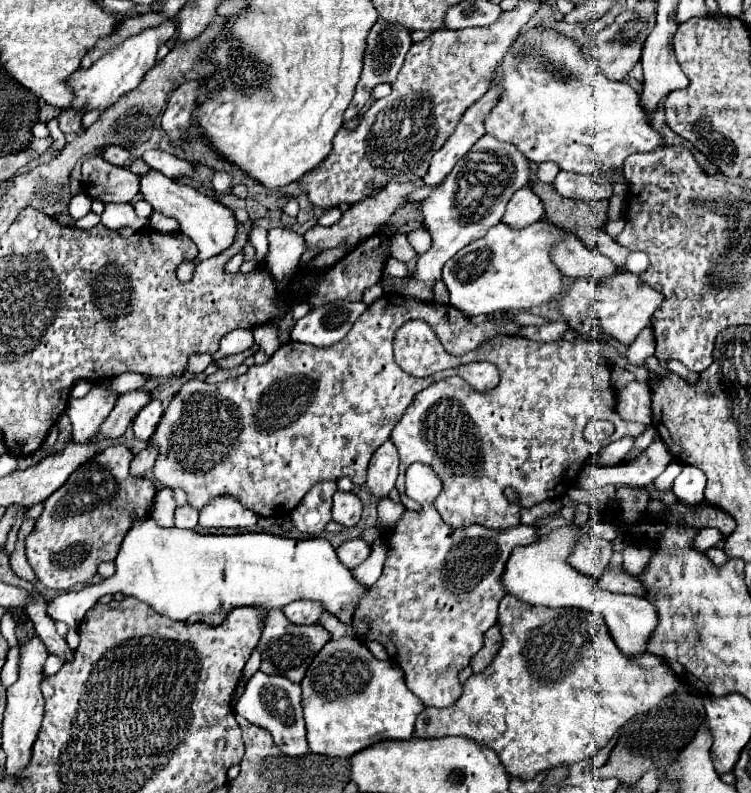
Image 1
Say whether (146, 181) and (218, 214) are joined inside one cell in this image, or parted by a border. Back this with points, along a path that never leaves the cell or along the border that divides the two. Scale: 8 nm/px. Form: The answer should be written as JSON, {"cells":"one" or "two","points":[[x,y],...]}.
{"cells":"one","points":[[198,212]]}

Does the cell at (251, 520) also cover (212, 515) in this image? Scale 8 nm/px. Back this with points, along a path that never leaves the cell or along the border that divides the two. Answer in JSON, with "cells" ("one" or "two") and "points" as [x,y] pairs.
{"cells":"one","points":[[246,520]]}

